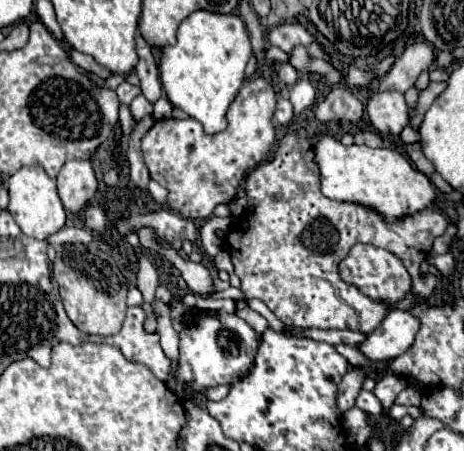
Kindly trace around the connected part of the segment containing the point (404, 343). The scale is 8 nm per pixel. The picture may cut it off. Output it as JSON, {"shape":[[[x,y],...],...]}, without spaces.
{"shape":[[[391,311],[385,317],[379,329],[367,335],[365,343],[359,349],[371,361],[387,361],[403,355],[411,345],[419,331],[419,317],[407,311]]]}

